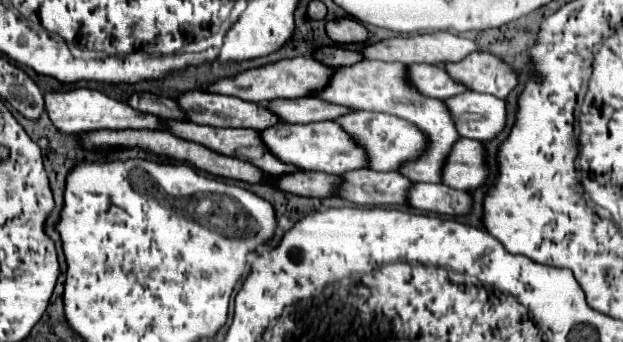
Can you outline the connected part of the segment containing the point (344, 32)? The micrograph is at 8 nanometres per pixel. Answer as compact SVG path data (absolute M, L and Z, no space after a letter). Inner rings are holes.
M340 18L326 24L328 36L338 44L366 44L368 42L368 28L354 20L354 18Z

